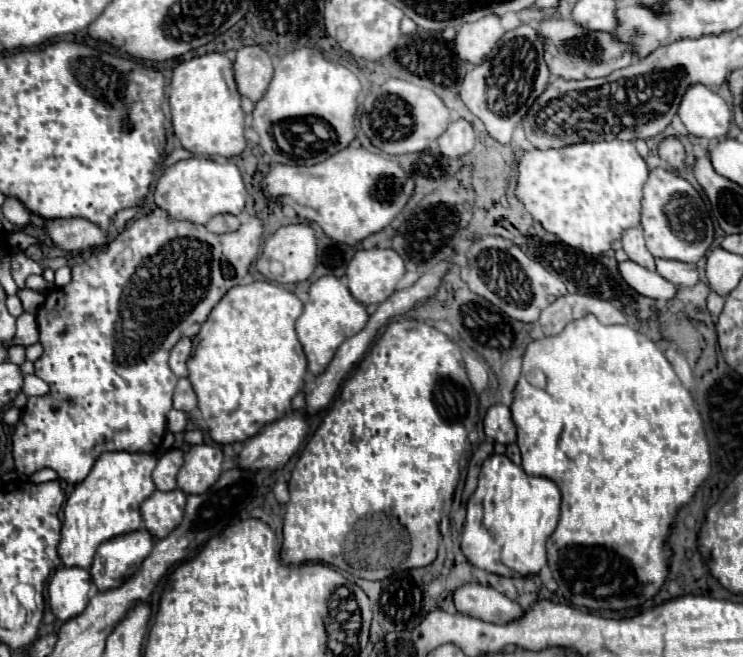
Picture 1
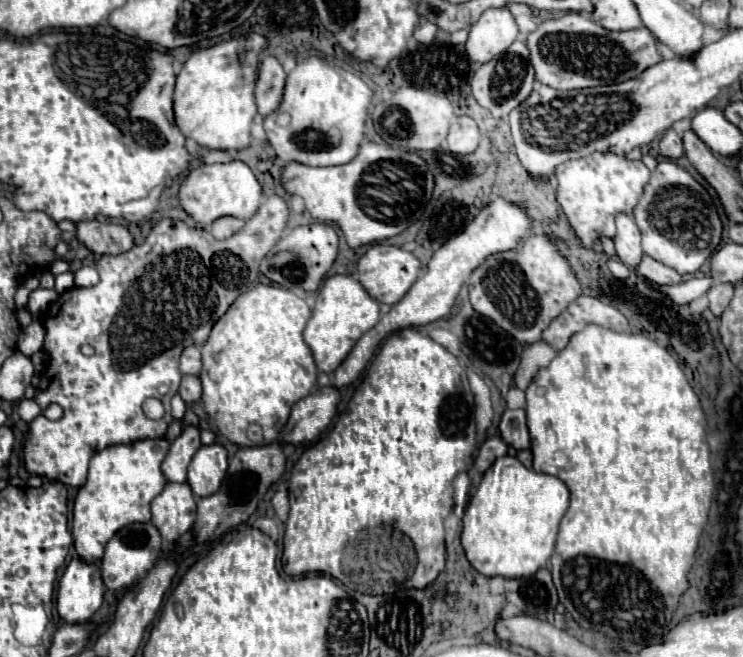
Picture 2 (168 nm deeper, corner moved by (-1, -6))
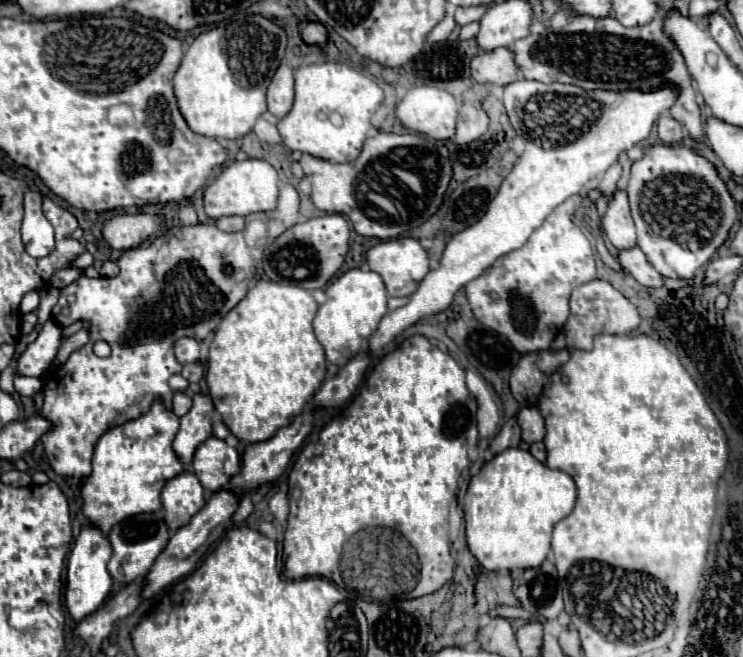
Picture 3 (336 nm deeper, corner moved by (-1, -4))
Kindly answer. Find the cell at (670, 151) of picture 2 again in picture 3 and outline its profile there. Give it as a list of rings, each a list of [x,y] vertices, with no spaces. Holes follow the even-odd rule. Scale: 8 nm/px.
[[[664,114],[658,118],[658,136],[664,144],[676,144],[686,136],[686,132],[684,132],[682,124],[678,124],[678,120]]]

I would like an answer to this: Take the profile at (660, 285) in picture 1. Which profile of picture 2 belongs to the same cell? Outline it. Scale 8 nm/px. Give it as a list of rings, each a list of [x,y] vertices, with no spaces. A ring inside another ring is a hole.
[[[694,276],[686,282],[670,284],[670,286],[654,286],[654,282],[646,282],[646,284],[652,286],[654,290],[658,290],[660,294],[664,294],[666,298],[670,298],[674,304],[690,304],[692,300],[706,294],[708,288],[712,286],[712,282],[714,282],[712,276]]]

